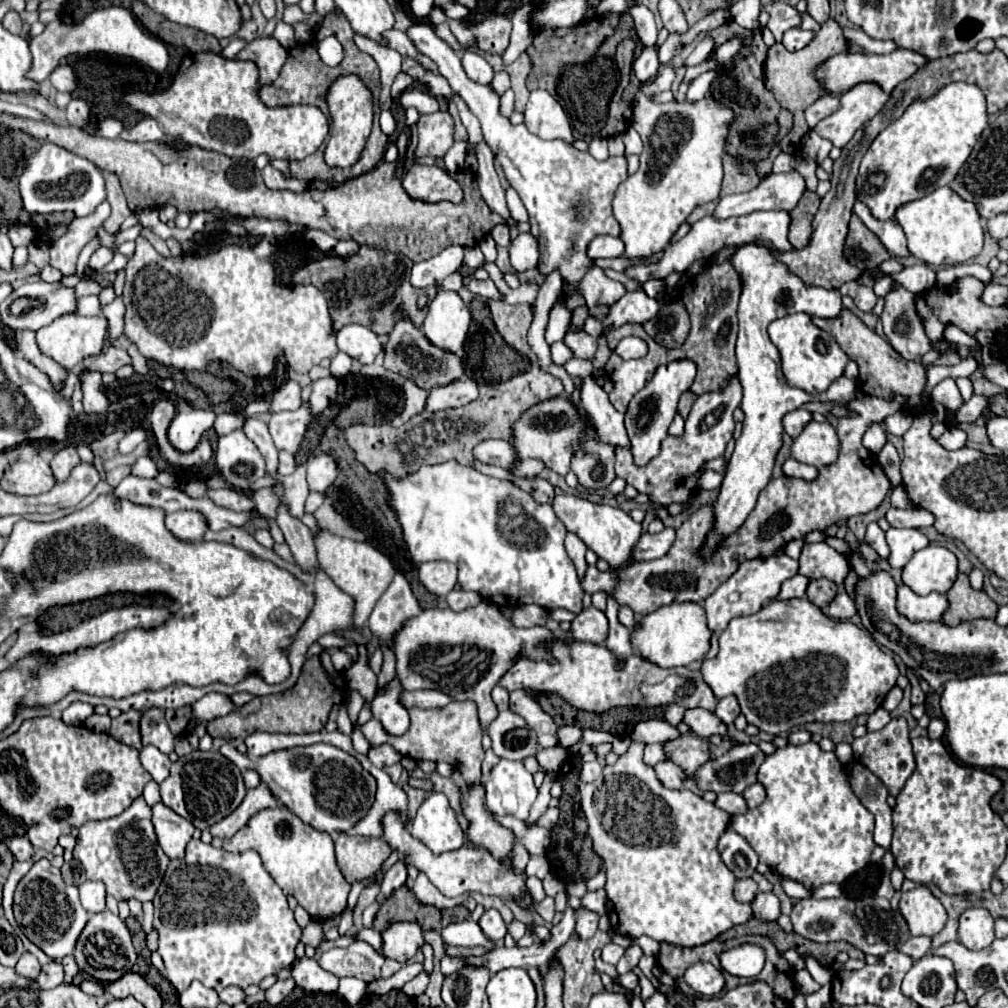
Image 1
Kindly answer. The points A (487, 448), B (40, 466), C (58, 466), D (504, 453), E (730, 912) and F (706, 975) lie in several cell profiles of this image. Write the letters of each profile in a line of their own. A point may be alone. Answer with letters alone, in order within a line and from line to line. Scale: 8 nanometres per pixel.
A D
B
C
E
F

